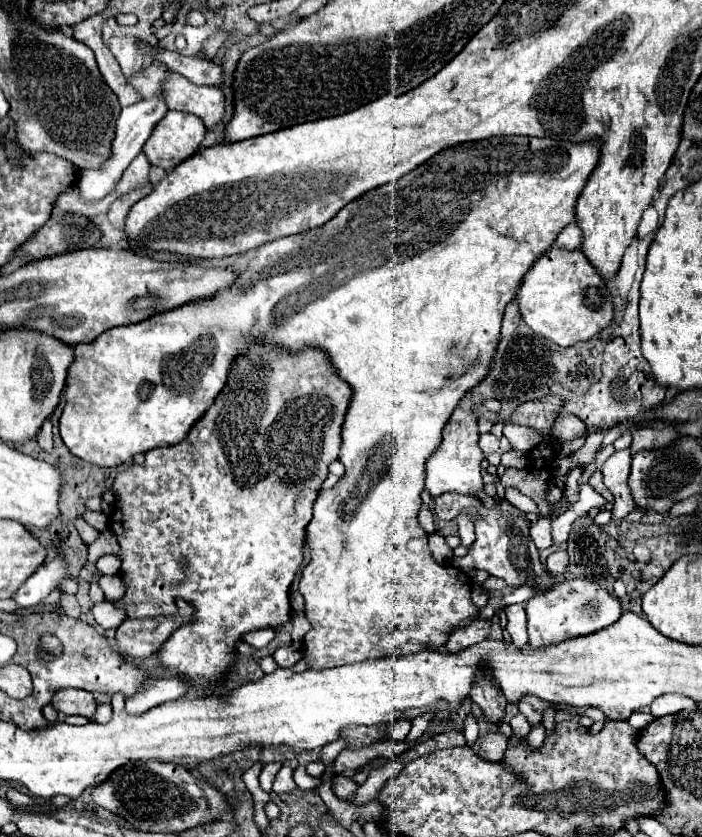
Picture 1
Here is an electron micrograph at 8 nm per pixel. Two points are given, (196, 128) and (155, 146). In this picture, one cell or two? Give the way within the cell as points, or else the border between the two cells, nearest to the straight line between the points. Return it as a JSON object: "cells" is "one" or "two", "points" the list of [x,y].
{"cells":"one","points":[[173,133]]}

